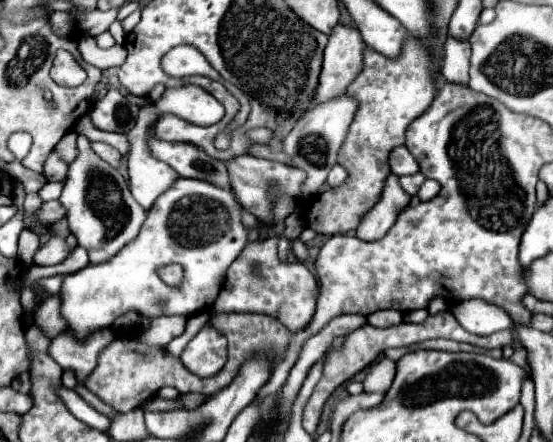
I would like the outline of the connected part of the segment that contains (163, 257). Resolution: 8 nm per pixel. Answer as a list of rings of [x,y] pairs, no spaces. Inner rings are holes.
[[[179,178],[167,192],[163,192],[153,202],[153,206],[147,212],[147,220],[139,236],[135,238],[135,242],[127,244],[109,262],[103,262],[97,266],[89,264],[87,268],[63,278],[61,294],[63,294],[63,316],[67,318],[67,330],[75,336],[75,340],[83,342],[87,336],[91,336],[97,330],[109,328],[119,316],[131,310],[143,316],[155,318],[155,316],[171,316],[171,314],[193,316],[201,310],[211,308],[223,286],[227,268],[239,256],[239,250],[243,250],[243,246],[247,244],[247,230],[241,222],[239,212],[241,212],[241,204],[235,200],[235,196],[229,190],[223,190],[203,180]],[[163,264],[179,264],[183,268],[183,280],[179,286],[167,286],[155,274],[155,270]]]

